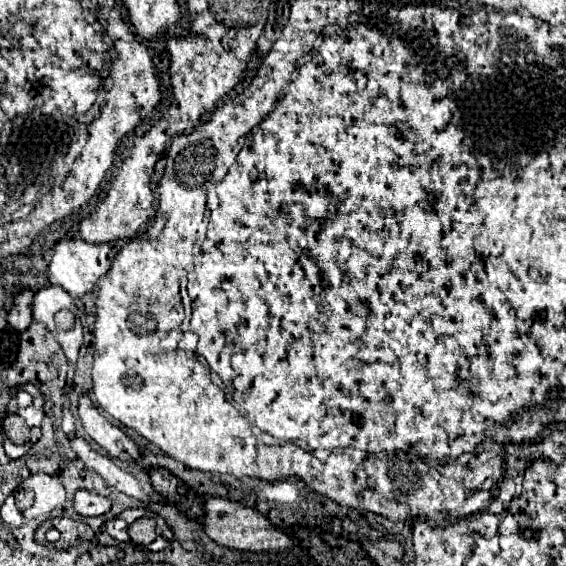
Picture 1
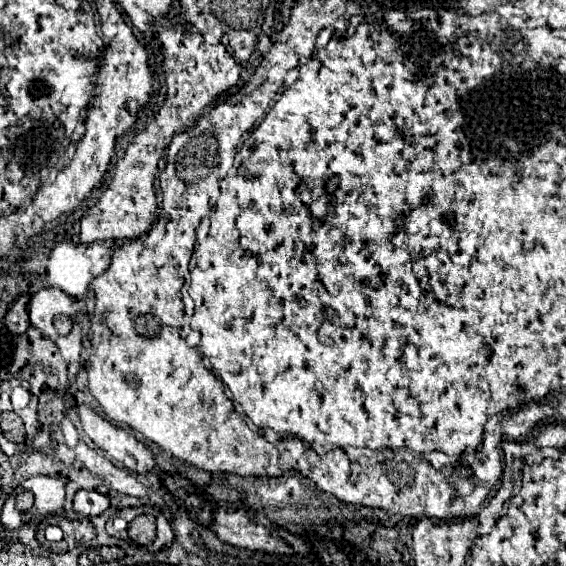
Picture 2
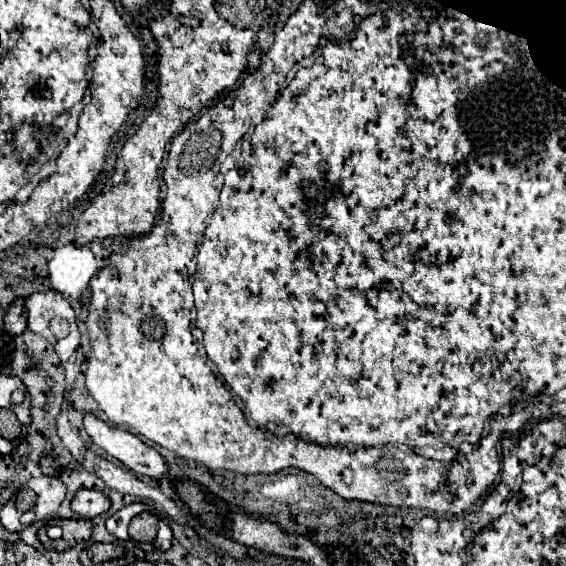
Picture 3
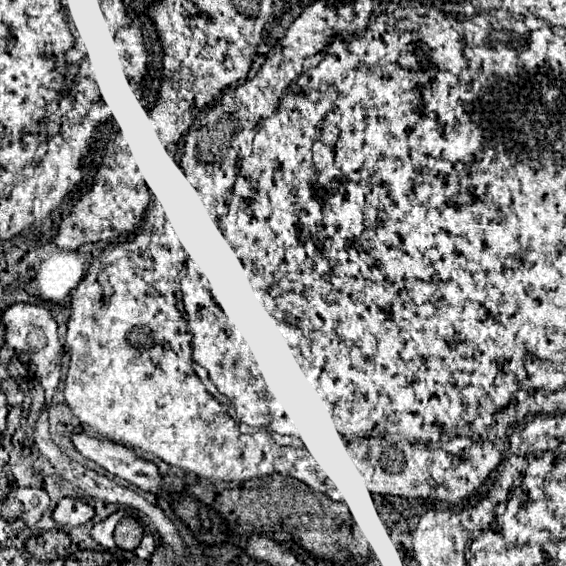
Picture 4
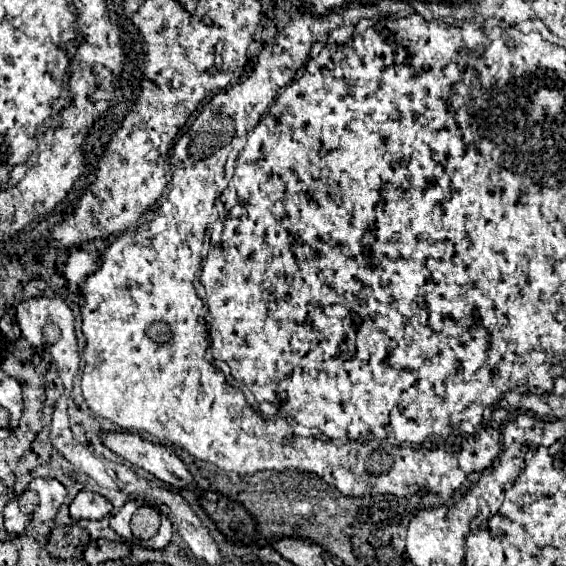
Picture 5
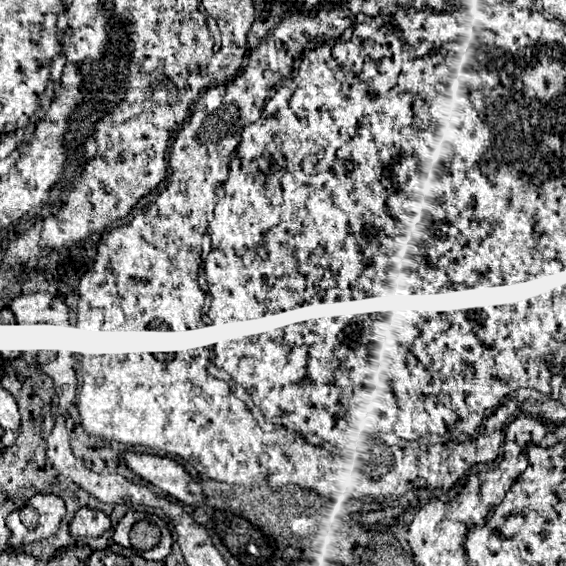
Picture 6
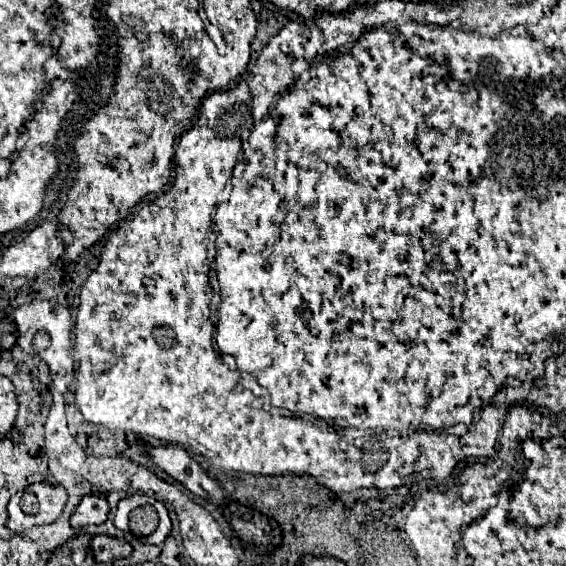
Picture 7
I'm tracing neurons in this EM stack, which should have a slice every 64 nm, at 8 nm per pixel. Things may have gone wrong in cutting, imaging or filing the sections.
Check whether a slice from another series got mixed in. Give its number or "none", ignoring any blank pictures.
none

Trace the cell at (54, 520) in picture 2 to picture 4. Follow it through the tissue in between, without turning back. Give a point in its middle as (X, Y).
(56, 544)

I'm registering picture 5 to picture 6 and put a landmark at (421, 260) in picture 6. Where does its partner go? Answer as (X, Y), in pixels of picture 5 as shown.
(421, 271)

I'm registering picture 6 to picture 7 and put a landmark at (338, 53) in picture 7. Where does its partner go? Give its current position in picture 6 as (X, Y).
(335, 45)

